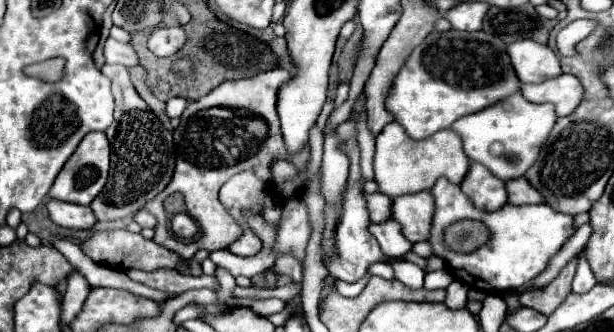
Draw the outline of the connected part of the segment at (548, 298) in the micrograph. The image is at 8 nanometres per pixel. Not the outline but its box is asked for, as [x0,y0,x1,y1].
[521,258,577,316]

